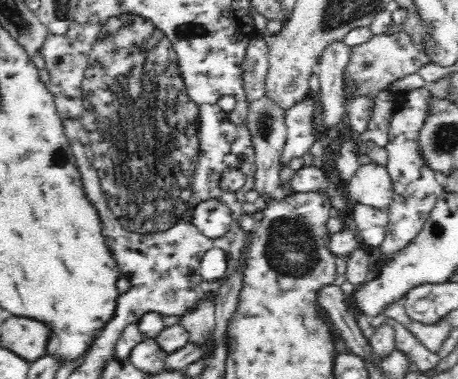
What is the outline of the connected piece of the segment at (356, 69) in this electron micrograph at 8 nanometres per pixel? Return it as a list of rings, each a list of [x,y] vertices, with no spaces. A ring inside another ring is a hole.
[[[397,31],[392,35],[373,35],[365,44],[360,44],[352,48],[349,64],[347,64],[347,68],[344,70],[344,82],[346,82],[346,84],[353,84],[354,82],[354,88],[358,86],[359,95],[374,97],[378,92],[389,90],[390,84],[395,82],[395,80],[399,80],[409,74],[415,74],[421,66],[429,62],[430,57],[427,56],[425,52],[419,51],[419,49],[411,43],[411,37],[403,31]]]

